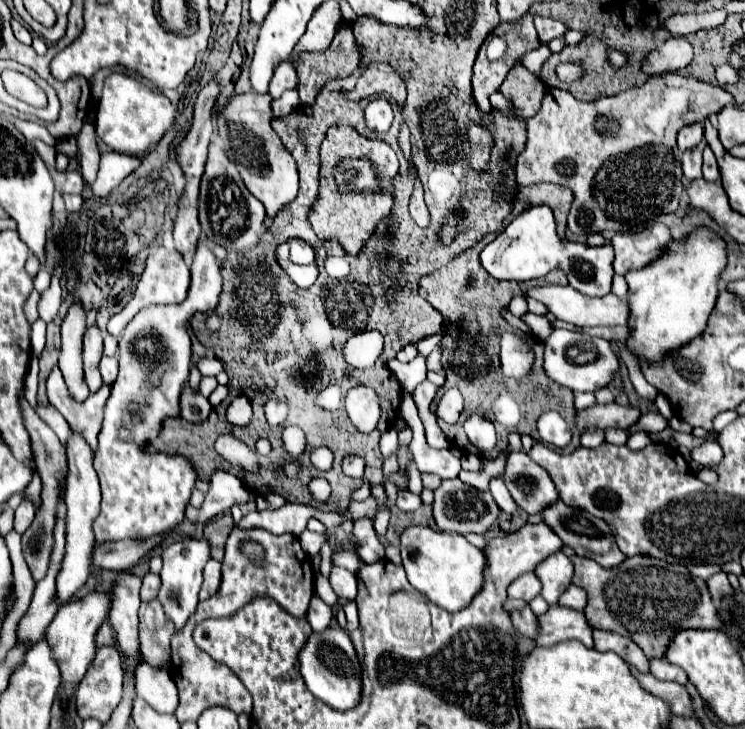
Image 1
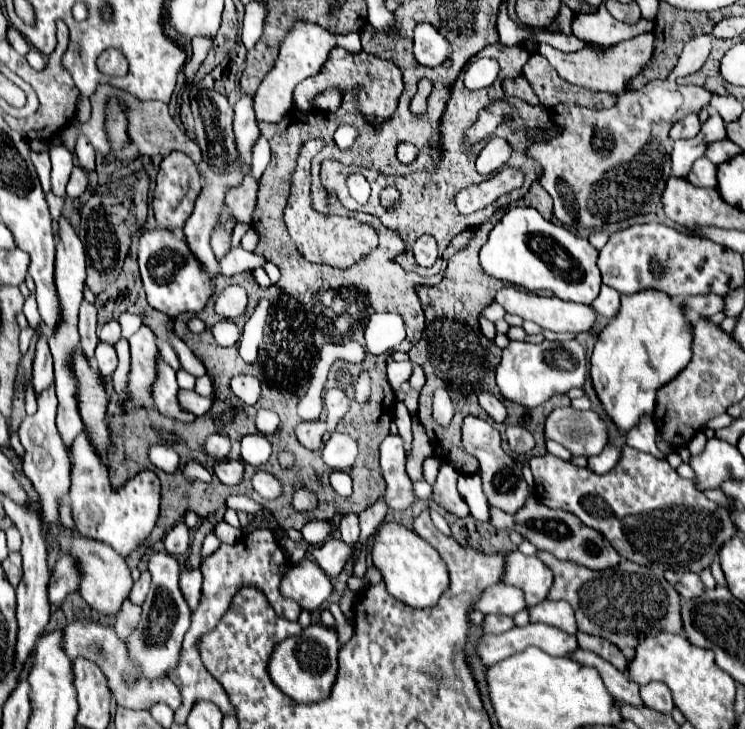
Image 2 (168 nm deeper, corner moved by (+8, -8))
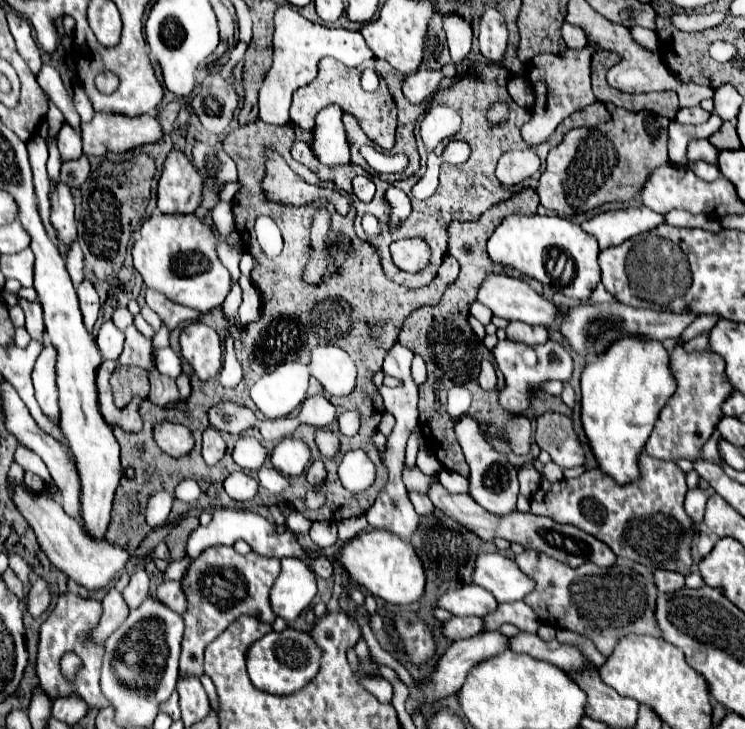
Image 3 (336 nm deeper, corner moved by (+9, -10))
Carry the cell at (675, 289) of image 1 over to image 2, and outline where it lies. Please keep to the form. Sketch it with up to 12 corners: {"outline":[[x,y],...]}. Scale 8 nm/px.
{"outline":[[665,293],[621,297],[591,353],[619,431],[655,411],[691,361],[691,327]]}

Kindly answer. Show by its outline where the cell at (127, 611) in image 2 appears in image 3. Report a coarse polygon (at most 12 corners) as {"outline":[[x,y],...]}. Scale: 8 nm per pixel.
{"outline":[[114,587],[106,593],[94,639],[104,643],[130,609]]}

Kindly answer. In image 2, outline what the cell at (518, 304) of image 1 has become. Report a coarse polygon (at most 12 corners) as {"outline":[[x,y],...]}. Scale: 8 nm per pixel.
{"outline":[[497,303],[487,305],[481,315],[489,321],[499,321],[505,309]]}

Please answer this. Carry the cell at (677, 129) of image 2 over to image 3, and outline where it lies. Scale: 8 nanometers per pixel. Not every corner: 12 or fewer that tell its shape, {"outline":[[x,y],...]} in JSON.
{"outline":[[684,107],[676,121],[682,125],[706,123],[710,113],[702,107]]}

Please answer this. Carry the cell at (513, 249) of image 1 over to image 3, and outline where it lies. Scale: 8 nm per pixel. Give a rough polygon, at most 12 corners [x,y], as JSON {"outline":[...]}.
{"outline":[[508,215],[494,263],[586,301],[598,243],[562,217]]}

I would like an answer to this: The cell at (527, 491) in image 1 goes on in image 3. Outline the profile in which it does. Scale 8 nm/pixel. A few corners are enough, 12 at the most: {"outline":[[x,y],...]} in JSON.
{"outline":[[480,423],[454,433],[470,467],[470,495],[486,511],[516,509],[518,477]]}

